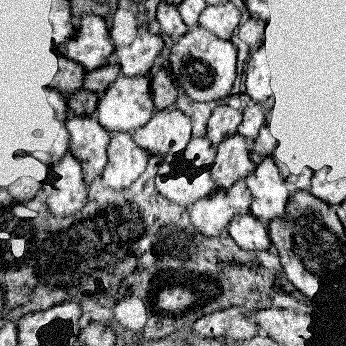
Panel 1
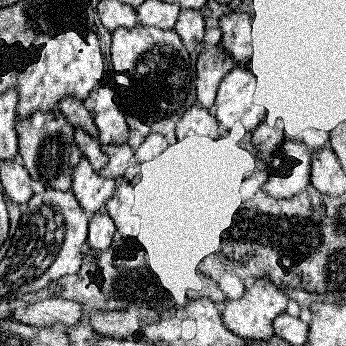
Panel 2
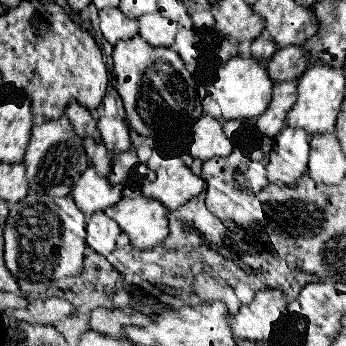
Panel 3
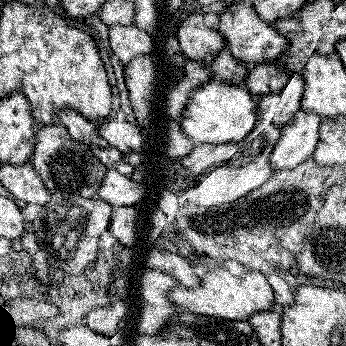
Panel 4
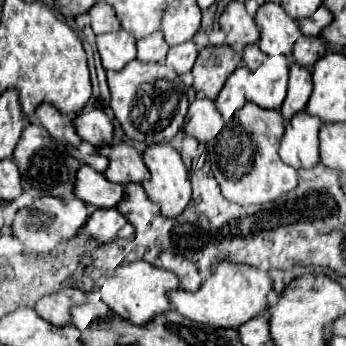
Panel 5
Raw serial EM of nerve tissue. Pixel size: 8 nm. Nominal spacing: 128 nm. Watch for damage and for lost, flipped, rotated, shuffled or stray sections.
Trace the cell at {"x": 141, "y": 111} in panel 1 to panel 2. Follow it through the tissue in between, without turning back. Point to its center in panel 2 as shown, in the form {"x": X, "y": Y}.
{"x": 240, "y": 104}

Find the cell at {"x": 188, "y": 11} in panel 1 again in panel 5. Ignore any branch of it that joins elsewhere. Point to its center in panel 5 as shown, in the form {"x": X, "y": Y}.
{"x": 152, "y": 49}

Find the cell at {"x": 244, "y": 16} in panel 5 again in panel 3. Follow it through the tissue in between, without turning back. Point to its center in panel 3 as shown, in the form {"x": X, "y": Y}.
{"x": 236, "y": 21}

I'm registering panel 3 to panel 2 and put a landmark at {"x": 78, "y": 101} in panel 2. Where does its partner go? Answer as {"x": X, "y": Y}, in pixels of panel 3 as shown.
{"x": 86, "y": 112}

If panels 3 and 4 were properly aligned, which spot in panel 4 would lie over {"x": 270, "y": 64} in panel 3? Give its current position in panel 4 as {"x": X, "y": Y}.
{"x": 242, "y": 90}

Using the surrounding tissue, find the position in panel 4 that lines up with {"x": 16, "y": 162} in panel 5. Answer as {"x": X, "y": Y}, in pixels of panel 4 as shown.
{"x": 40, "y": 165}

